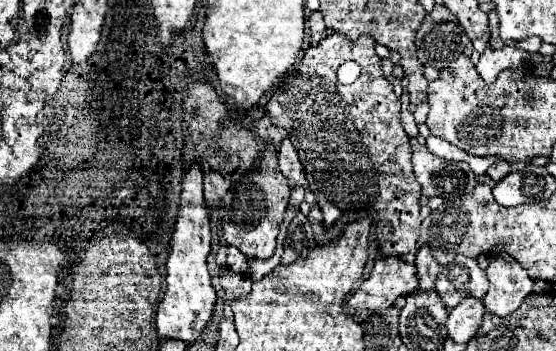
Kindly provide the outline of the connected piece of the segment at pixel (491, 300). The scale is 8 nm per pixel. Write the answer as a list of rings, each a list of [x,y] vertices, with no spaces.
[[[496,254],[486,268],[490,288],[482,298],[486,310],[496,316],[508,316],[532,292],[532,280],[526,270],[508,254]]]

